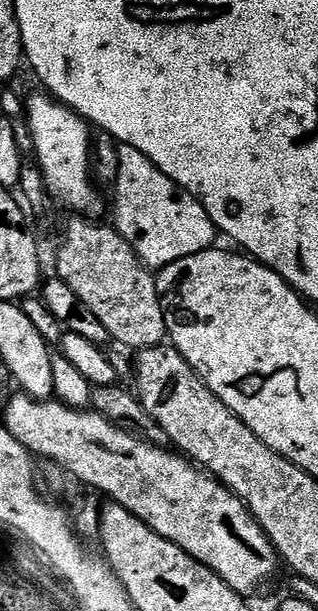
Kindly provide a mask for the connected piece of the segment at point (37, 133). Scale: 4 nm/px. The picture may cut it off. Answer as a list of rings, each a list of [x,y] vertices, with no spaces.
[[[40,93],[29,102],[29,134],[45,177],[44,189],[52,195],[54,203],[62,202],[74,215],[97,216],[93,214],[101,210],[101,194],[93,187],[93,178],[89,175],[89,165],[93,162],[90,123],[48,93]]]

